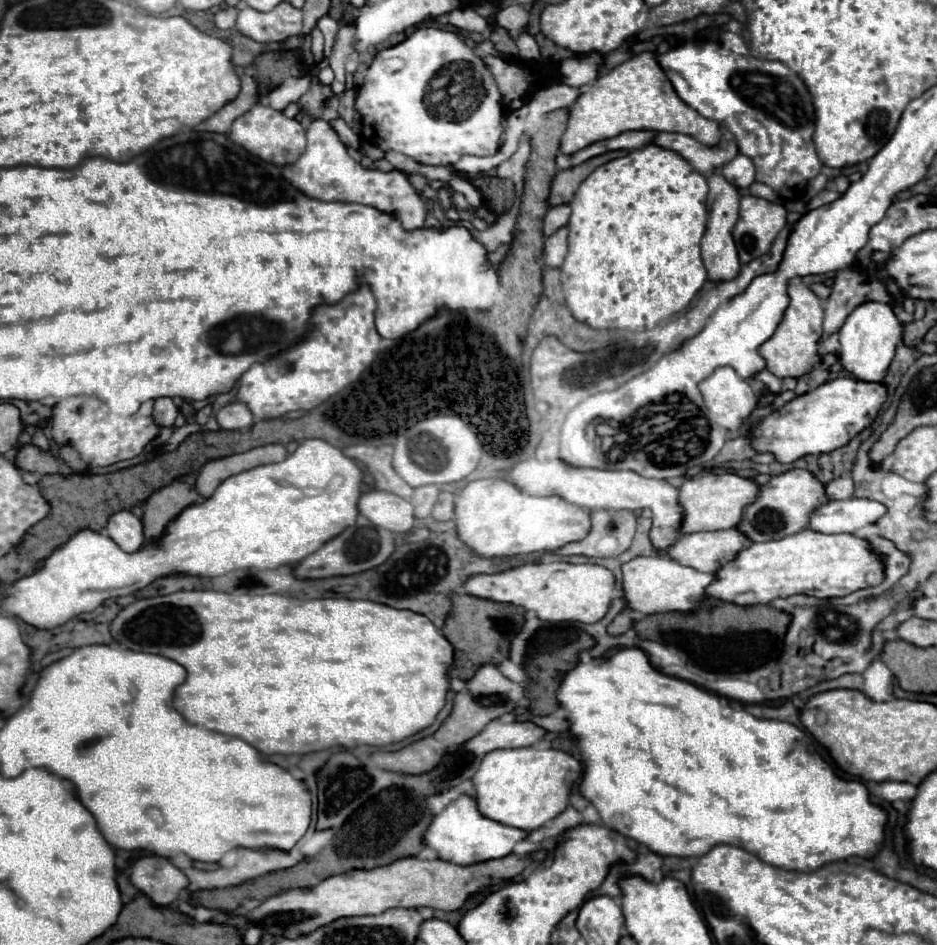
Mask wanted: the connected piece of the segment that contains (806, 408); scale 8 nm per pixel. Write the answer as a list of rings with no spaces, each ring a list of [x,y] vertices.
[[[835,378],[825,382],[803,396],[793,398],[781,408],[773,410],[759,426],[753,428],[753,448],[757,452],[771,452],[779,462],[793,462],[807,454],[833,452],[849,444],[861,430],[871,426],[877,418],[883,402],[887,400],[887,388],[879,382],[861,382],[855,378]]]

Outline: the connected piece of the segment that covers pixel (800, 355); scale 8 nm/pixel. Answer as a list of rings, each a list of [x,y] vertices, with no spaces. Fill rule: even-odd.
[[[793,280],[789,284],[789,306],[785,316],[777,328],[777,332],[761,346],[761,356],[767,360],[767,368],[779,378],[799,378],[811,372],[817,364],[821,364],[819,342],[823,336],[821,322],[823,322],[823,302],[815,296],[815,292],[805,286],[801,280]]]

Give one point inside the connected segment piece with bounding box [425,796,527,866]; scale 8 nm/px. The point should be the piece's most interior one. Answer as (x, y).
(461, 834)

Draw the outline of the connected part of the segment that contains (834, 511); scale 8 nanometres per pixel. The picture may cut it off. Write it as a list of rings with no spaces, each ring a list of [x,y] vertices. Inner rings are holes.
[[[849,498],[833,500],[811,514],[809,528],[823,534],[855,532],[867,524],[877,522],[887,514],[887,506],[867,498]]]

